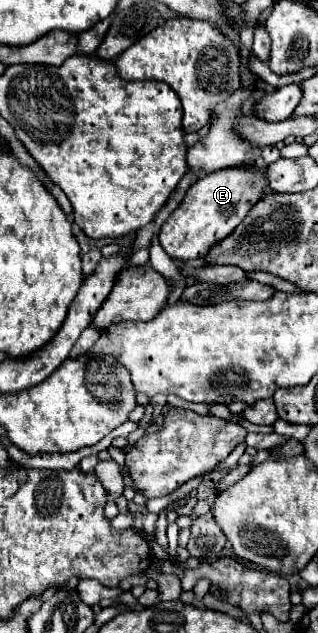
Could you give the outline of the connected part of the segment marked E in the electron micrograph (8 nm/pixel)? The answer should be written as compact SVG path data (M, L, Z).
M235 166L233 170L217 170L217 174L205 174L187 190L181 204L161 226L159 242L163 250L171 258L179 260L193 260L205 256L213 244L229 236L229 232L243 222L245 214L255 206L255 202L261 200L267 190L267 174L261 166L257 172L241 170L241 166Z

